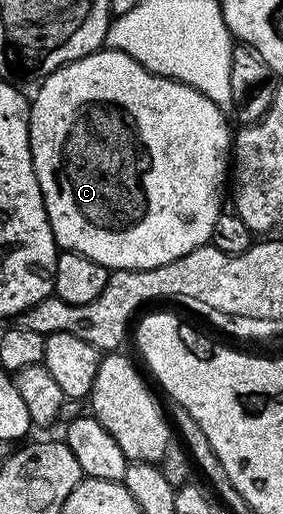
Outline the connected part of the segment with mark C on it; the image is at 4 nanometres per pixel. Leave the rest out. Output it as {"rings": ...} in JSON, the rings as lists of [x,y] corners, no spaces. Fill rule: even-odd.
{"rings":[[[111,49],[95,51],[93,55],[51,71],[37,87],[40,88],[37,89],[36,96],[31,96],[28,112],[30,153],[57,248],[82,253],[90,257],[90,261],[98,261],[98,265],[112,271],[145,271],[158,265],[166,265],[170,261],[178,261],[178,257],[186,257],[186,253],[205,246],[211,240],[214,221],[218,221],[222,210],[220,194],[223,191],[225,194],[226,191],[226,180],[230,175],[230,152],[234,142],[233,132],[228,132],[228,123],[224,120],[225,112],[218,104],[210,101],[210,97],[206,97],[198,89],[179,83],[177,79],[155,75],[150,69],[134,61],[134,57]]]}

